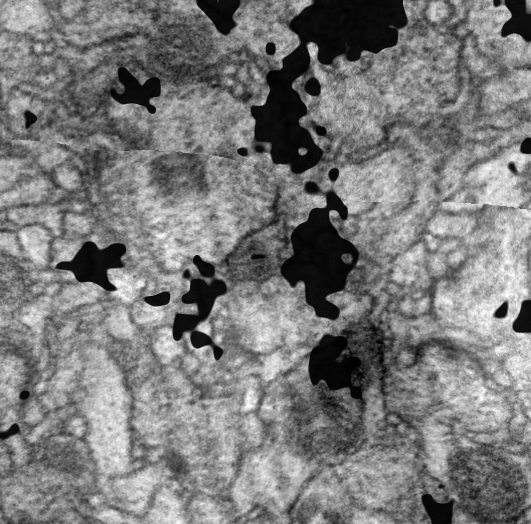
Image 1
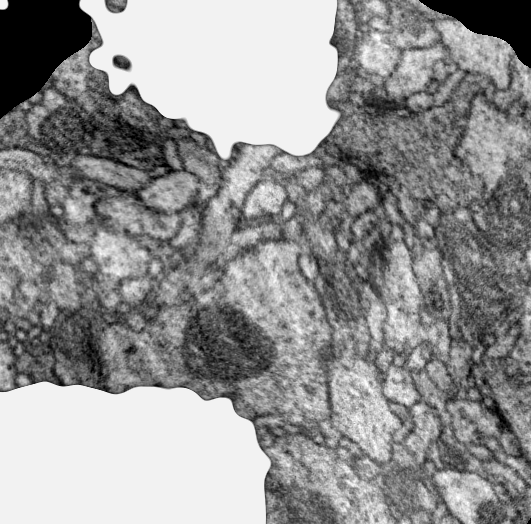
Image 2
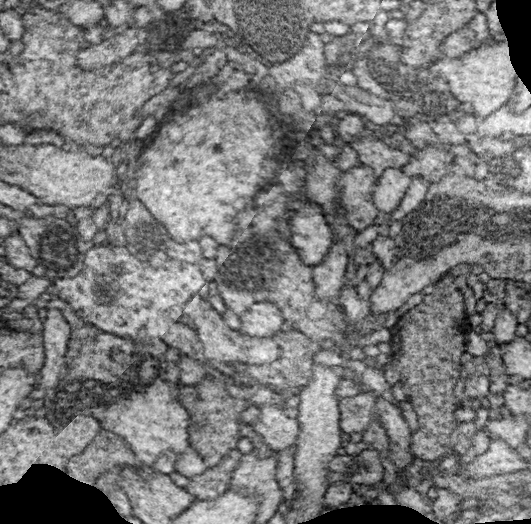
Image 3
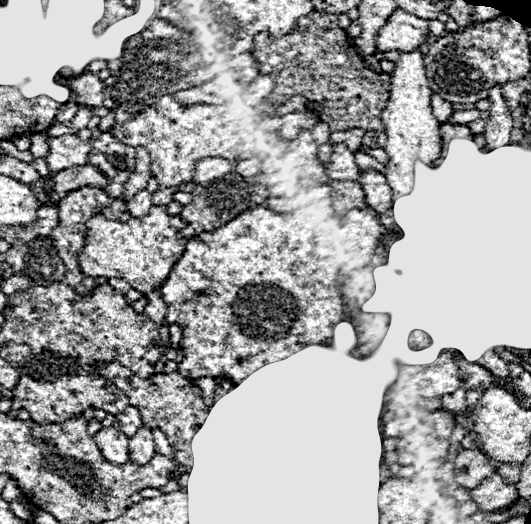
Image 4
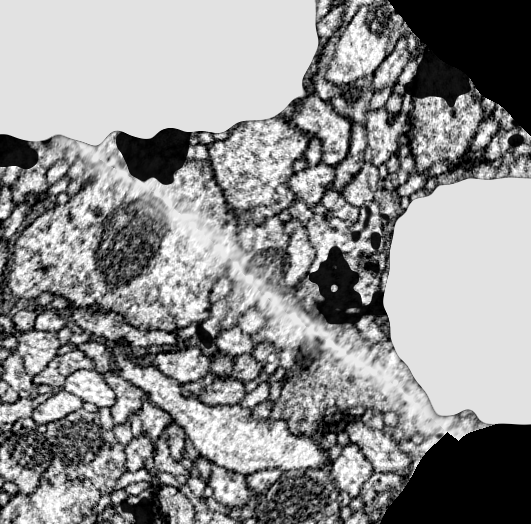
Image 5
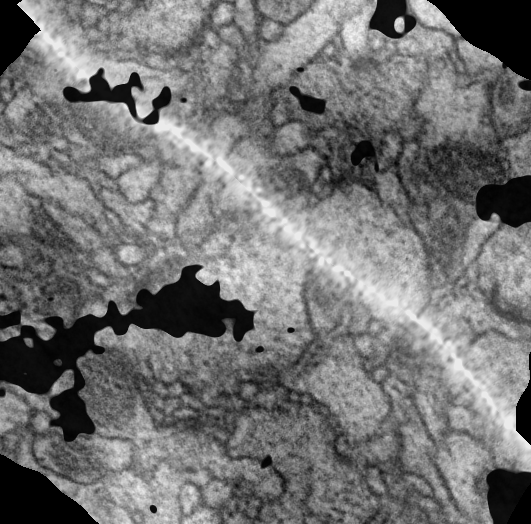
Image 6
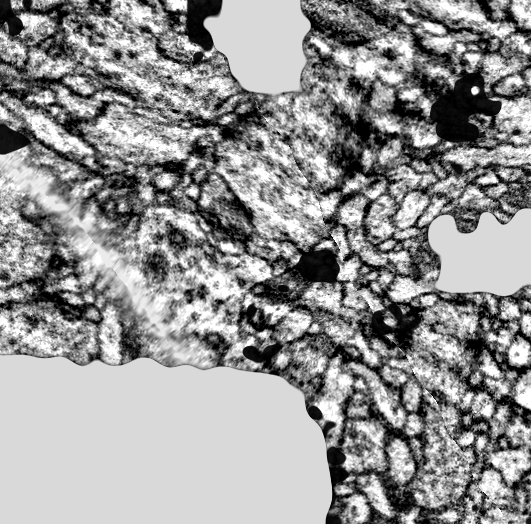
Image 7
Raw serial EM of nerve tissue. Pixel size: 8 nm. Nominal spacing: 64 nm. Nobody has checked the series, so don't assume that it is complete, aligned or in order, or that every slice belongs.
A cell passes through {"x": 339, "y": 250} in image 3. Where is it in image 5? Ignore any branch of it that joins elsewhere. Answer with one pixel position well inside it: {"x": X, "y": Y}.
{"x": 220, "y": 392}

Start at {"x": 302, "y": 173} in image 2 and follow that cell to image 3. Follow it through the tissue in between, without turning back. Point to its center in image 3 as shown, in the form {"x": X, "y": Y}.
{"x": 263, "y": 319}

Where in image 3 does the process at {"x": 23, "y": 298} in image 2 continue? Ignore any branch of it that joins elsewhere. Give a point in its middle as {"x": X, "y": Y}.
{"x": 461, "y": 42}

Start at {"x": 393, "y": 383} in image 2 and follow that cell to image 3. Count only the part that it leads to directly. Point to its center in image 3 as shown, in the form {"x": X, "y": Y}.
{"x": 101, "y": 217}

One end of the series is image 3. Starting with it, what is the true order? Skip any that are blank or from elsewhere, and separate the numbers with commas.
3, 7, 6, 1, 4, 5, 2

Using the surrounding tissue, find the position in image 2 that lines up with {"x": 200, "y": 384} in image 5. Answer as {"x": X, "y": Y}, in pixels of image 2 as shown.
{"x": 273, "y": 177}

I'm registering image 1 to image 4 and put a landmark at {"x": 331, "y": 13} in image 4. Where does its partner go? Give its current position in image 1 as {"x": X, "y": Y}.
{"x": 206, "y": 494}

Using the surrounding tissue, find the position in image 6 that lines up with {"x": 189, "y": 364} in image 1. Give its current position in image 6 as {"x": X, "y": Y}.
{"x": 317, "y": 138}

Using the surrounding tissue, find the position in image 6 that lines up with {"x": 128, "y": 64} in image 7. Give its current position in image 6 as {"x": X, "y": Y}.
{"x": 320, "y": 483}

